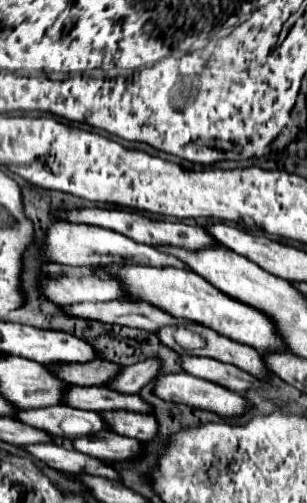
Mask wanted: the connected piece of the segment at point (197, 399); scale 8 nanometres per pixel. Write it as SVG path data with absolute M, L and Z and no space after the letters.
M160 373L154 381L154 395L172 401L172 403L184 403L196 409L214 411L224 417L240 415L248 409L248 403L238 393L228 391L226 387L220 387L218 383L192 377L188 373Z

